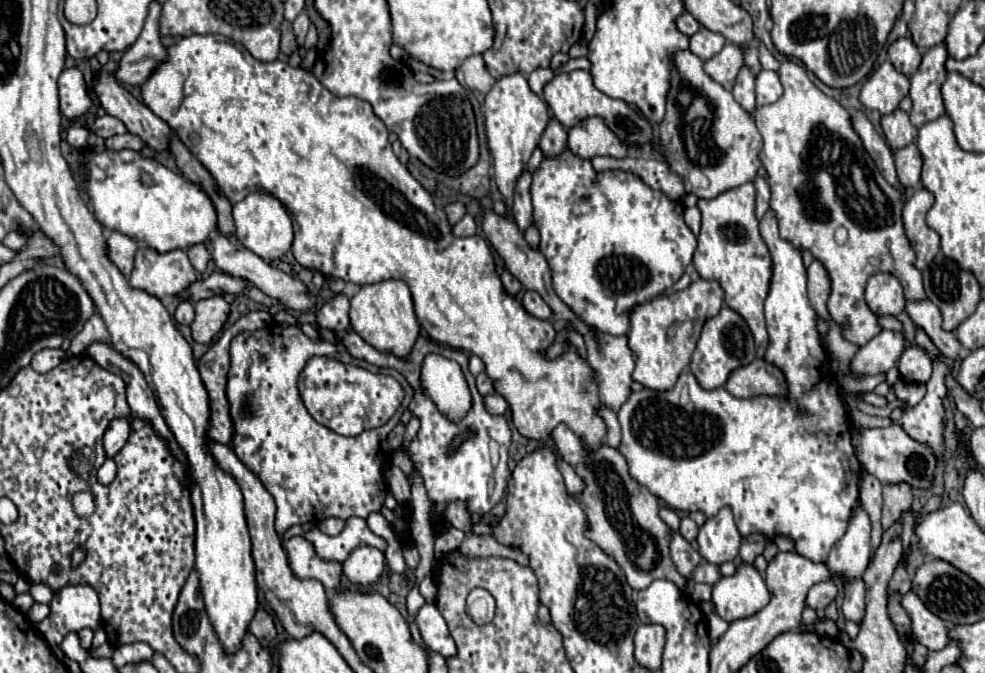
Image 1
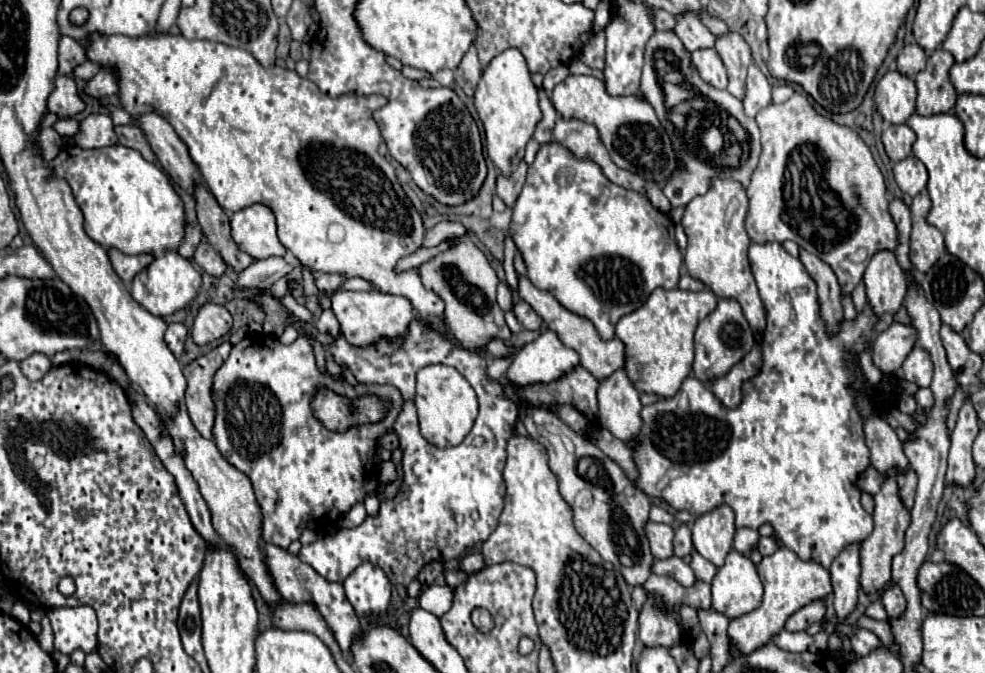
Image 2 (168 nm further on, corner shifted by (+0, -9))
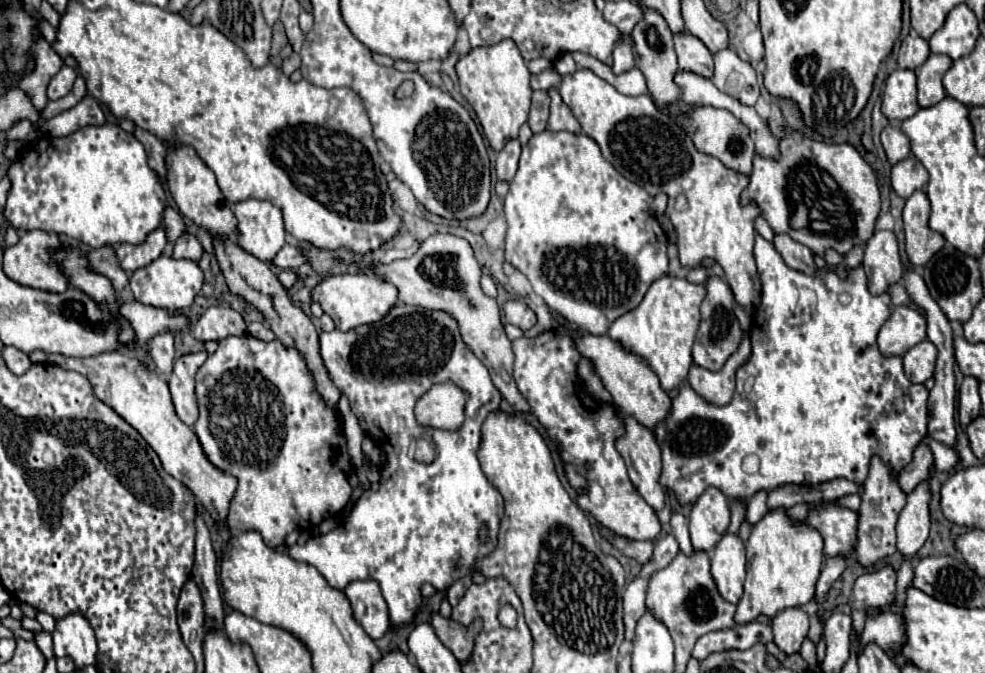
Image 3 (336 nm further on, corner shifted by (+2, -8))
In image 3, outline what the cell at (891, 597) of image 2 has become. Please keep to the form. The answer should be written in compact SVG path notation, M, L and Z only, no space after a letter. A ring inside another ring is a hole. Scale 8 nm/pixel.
M886 566L878 572L864 574L856 580L854 590L850 594L850 616L854 620L852 640L854 634L860 632L860 620L864 620L868 608L890 608L896 596L896 572Z

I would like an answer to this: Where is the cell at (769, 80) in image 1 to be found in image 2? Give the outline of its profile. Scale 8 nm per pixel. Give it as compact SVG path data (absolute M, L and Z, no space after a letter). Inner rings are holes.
M752 63L748 67L748 77L746 77L746 85L744 85L744 99L742 99L744 113L748 117L756 117L756 113L760 109L764 109L766 105L770 105L770 93L772 93L772 87L770 87L768 79Z

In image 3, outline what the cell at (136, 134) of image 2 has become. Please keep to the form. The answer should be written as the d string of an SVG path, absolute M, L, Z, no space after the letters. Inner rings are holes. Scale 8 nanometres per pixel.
M136 128L134 132L134 138L138 142L142 142L142 146L146 148L146 154L148 154L148 162L150 162L150 168L160 176L160 180L164 180L166 176L166 166L164 166L164 156L166 156L166 146L162 144L162 140L142 128Z

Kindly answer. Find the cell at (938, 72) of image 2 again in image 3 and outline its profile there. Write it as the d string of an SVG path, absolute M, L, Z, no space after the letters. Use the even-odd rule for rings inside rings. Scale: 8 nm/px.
M930 54L928 60L916 70L918 78L918 104L920 108L932 108L946 98L942 86L944 72L952 66L952 58L944 54Z

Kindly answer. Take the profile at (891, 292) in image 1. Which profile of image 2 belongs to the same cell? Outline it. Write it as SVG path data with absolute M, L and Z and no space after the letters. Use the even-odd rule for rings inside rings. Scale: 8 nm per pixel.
M884 249L872 255L864 273L864 283L868 301L876 315L882 313L894 315L904 303L908 291L906 275L896 263L896 255L892 251Z

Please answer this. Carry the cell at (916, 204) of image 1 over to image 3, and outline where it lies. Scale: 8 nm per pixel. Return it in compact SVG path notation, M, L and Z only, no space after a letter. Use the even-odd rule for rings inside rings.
M918 190L906 200L904 206L906 254L916 268L924 266L944 246L944 238L938 232L930 230L928 216L930 216L928 196L924 190Z

